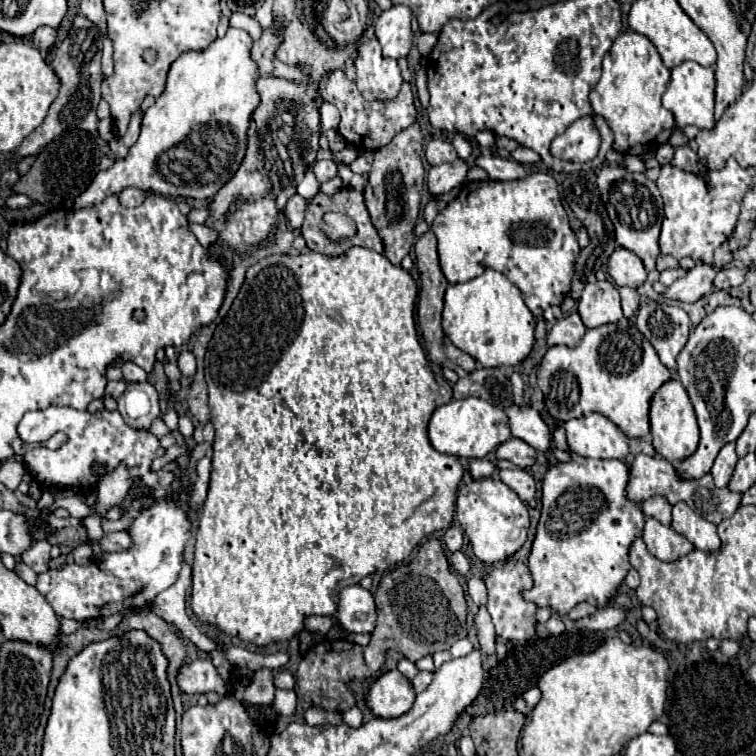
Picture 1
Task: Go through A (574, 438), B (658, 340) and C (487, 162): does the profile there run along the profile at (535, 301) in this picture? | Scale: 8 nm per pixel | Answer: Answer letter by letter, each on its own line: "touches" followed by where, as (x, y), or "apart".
A: apart
B: apart
C: touches (509, 180)

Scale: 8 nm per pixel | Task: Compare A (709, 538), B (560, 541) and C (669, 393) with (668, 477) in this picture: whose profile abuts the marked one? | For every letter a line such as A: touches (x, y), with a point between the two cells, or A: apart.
A: touches (696, 512)
B: touches (627, 484)
C: touches (668, 460)

